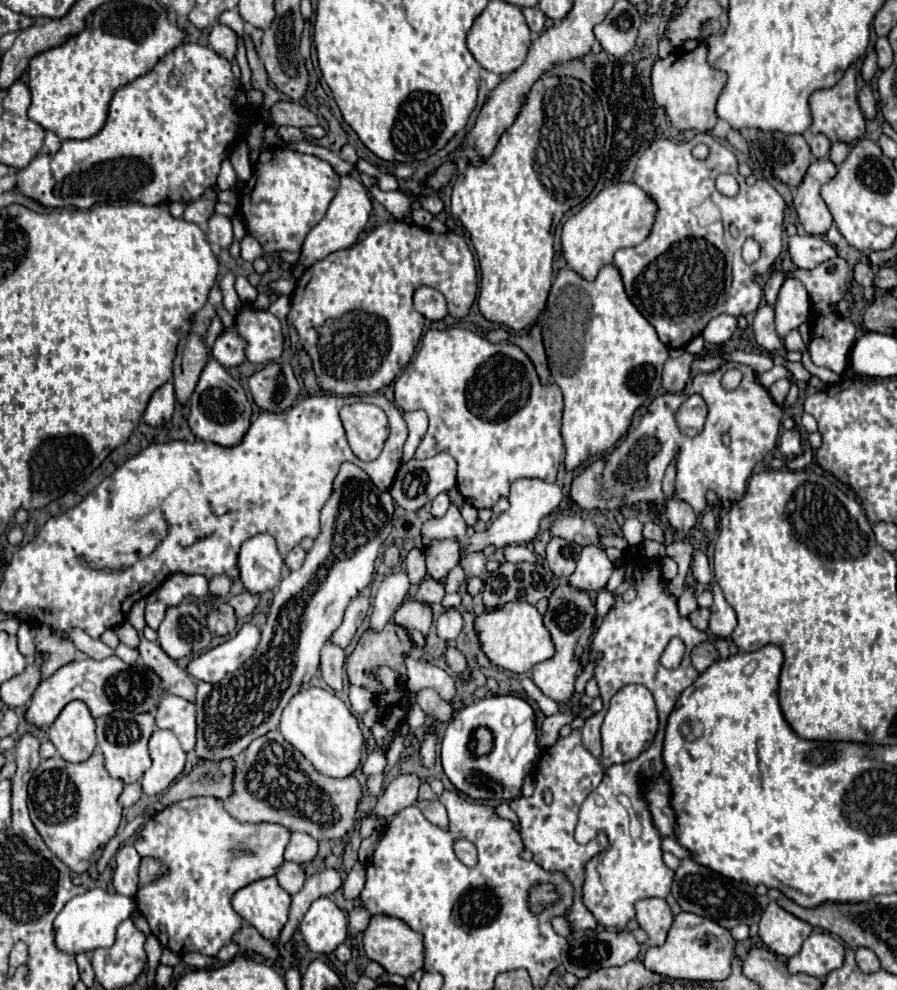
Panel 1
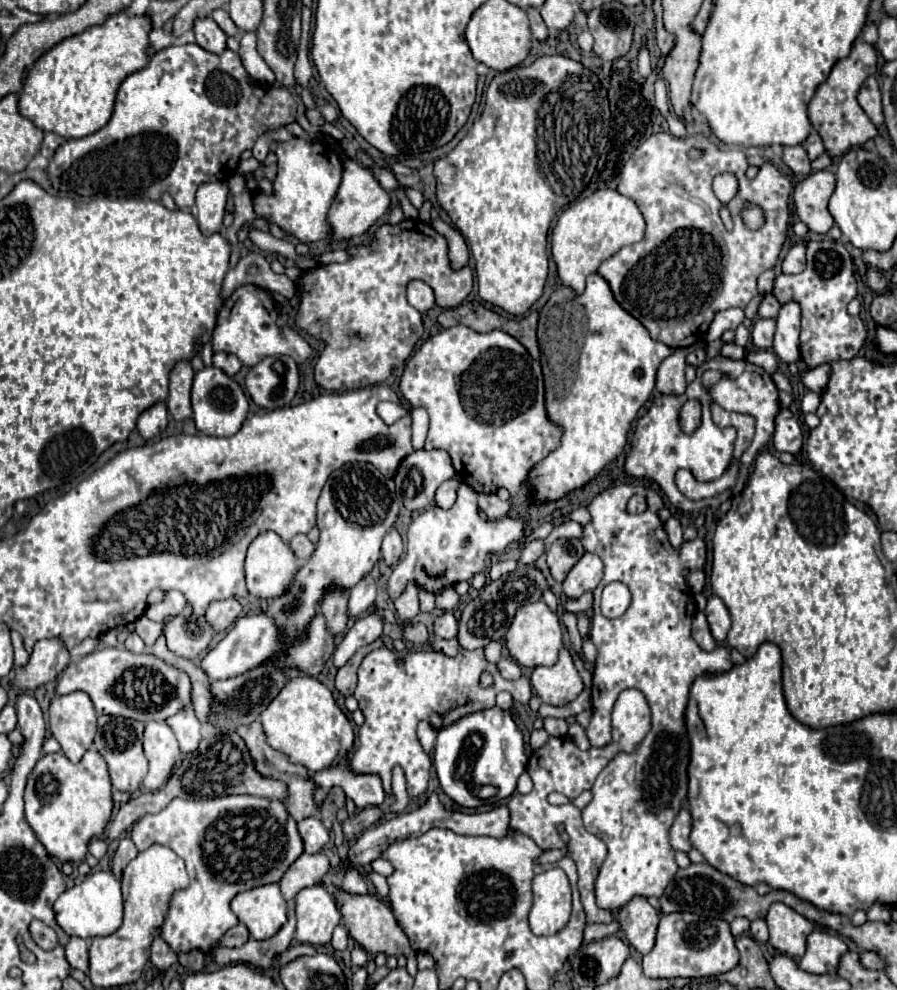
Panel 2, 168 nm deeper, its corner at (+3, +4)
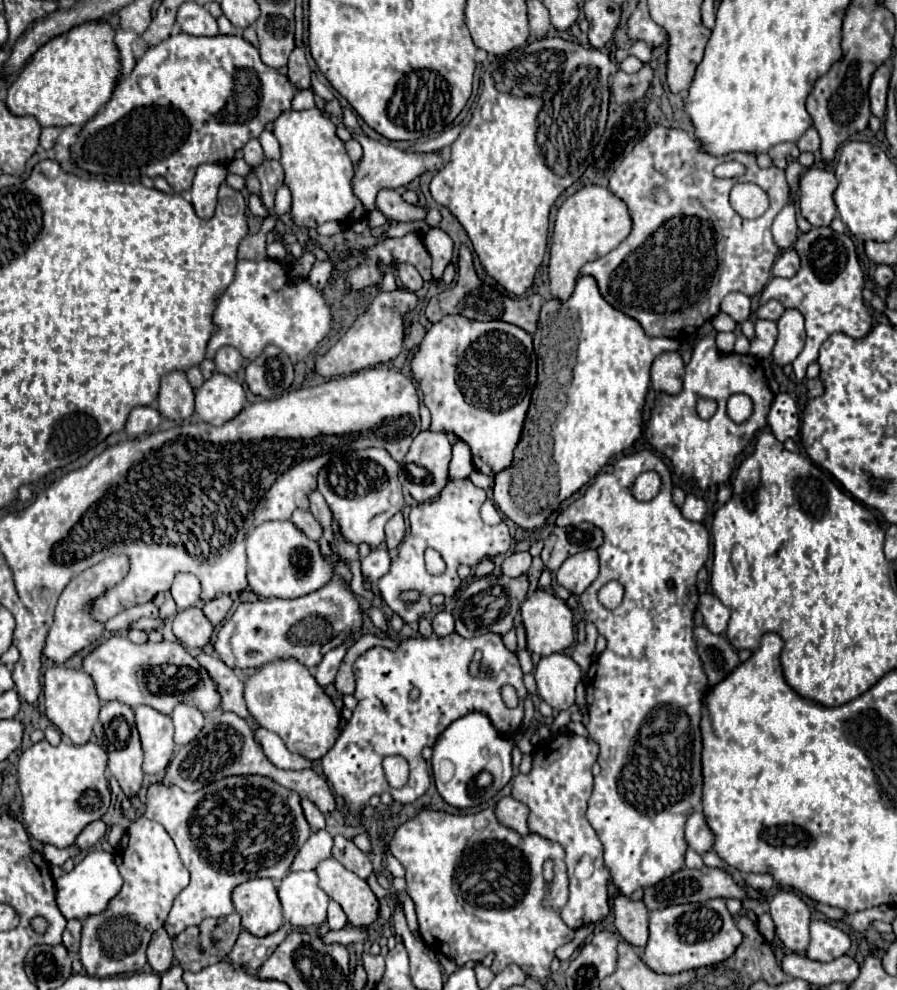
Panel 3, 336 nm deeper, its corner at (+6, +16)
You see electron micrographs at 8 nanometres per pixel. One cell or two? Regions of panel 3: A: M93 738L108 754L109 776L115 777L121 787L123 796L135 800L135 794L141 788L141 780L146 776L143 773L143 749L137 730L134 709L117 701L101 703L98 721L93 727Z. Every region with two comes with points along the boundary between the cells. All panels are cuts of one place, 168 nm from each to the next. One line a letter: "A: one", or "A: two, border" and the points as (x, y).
A: one

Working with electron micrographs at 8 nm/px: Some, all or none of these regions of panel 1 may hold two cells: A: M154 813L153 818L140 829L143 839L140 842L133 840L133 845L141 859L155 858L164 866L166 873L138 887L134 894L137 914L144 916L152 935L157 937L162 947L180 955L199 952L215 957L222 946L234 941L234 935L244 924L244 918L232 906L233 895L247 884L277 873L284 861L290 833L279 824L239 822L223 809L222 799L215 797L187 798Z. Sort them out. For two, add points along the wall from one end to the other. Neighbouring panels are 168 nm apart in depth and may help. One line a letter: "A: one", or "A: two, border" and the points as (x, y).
A: one

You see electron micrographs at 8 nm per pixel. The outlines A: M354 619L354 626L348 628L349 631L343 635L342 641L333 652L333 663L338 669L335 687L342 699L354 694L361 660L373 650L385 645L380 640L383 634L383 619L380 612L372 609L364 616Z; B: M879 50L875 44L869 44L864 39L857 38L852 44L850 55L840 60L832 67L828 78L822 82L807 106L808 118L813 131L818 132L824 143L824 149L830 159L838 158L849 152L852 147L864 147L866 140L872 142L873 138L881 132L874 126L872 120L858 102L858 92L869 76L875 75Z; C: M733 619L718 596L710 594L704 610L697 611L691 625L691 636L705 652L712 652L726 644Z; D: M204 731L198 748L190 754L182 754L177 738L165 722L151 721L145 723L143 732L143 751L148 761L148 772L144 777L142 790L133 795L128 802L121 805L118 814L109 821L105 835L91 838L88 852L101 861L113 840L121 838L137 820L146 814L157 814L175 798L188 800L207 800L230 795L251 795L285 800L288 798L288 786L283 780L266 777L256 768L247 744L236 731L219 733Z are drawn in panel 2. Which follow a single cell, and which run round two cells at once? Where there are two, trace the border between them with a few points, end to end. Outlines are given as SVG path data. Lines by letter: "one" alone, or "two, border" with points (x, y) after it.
A: two, border (379, 639), (363, 645), (338, 669)
B: one
C: two, border (701, 612), (705, 617), (713, 639), (720, 646)
D: two, border (182, 754), (172, 769), (166, 783), (154, 790), (144, 791)

